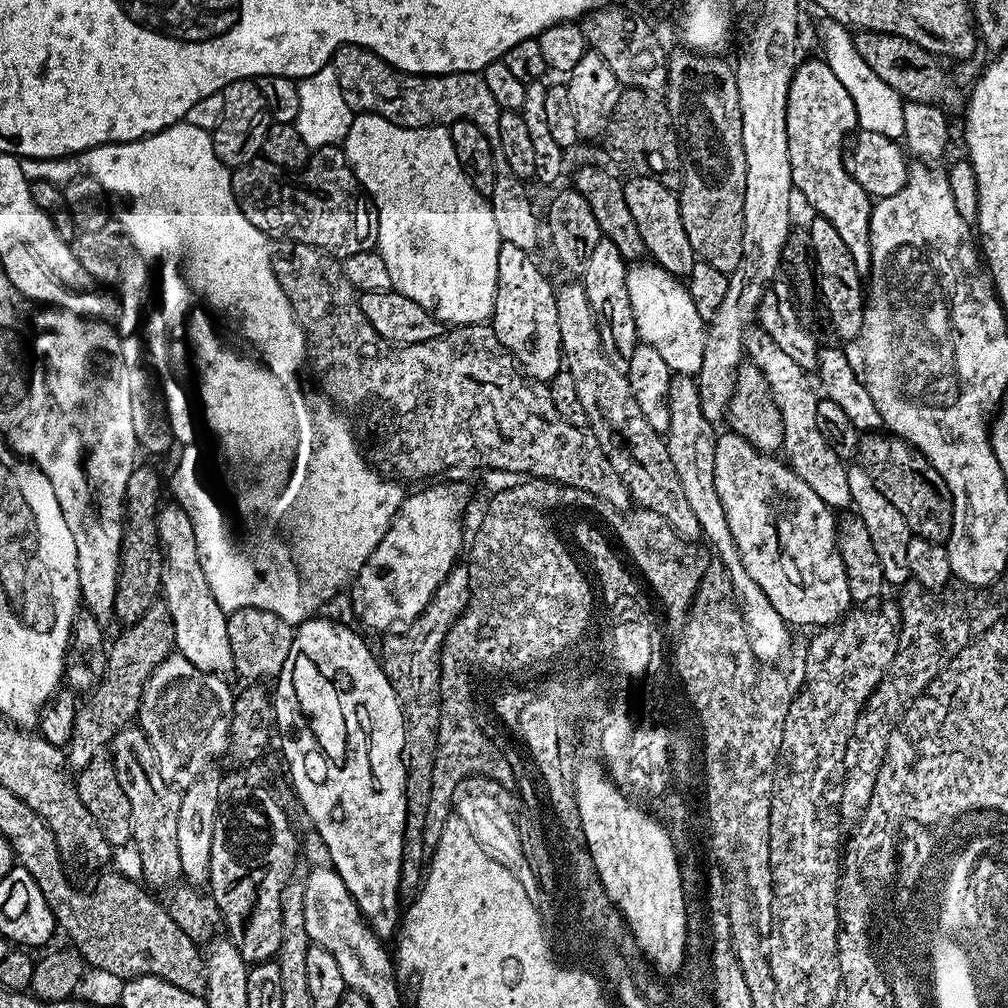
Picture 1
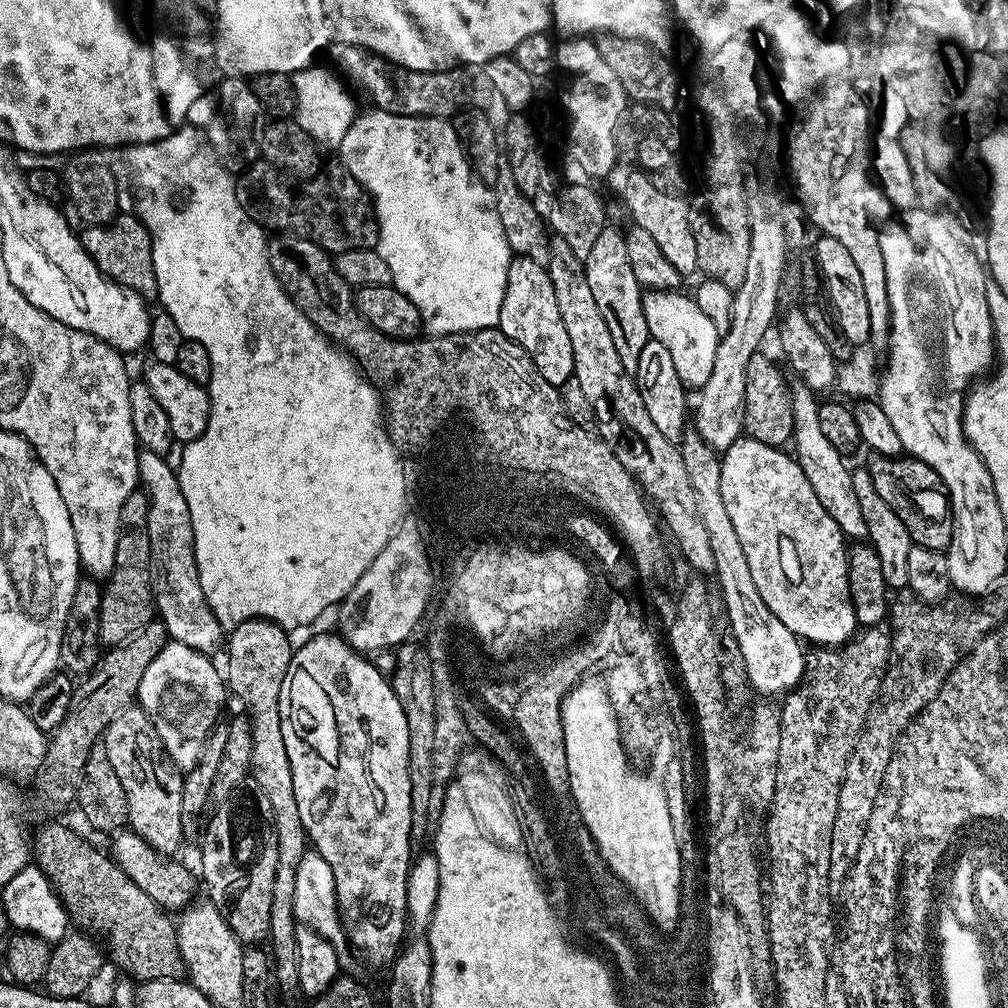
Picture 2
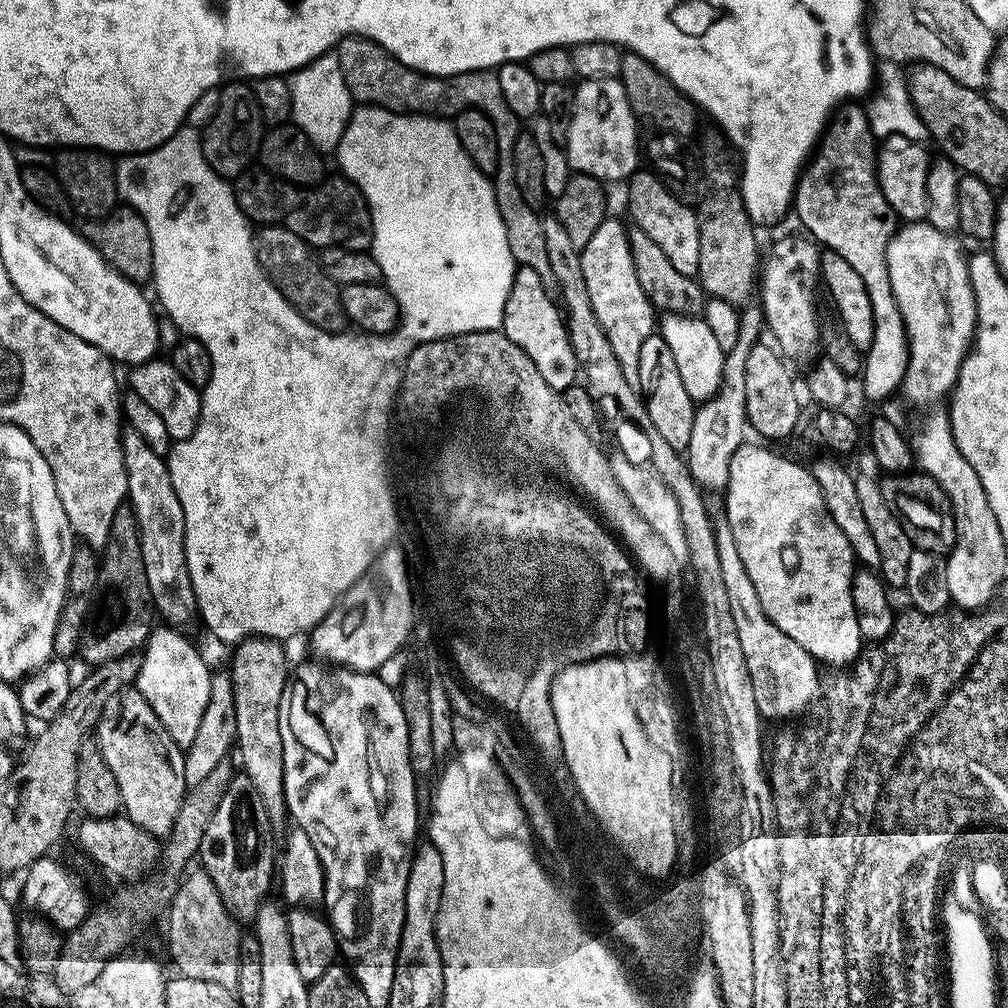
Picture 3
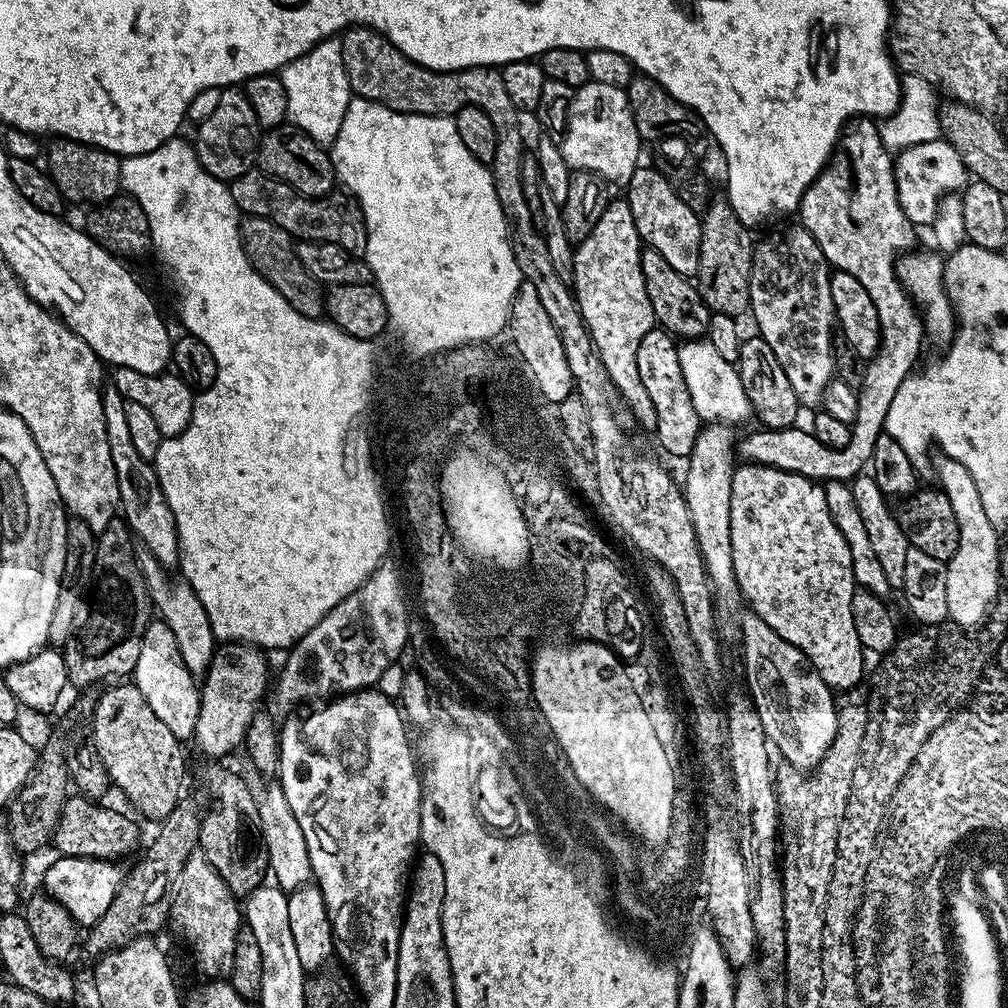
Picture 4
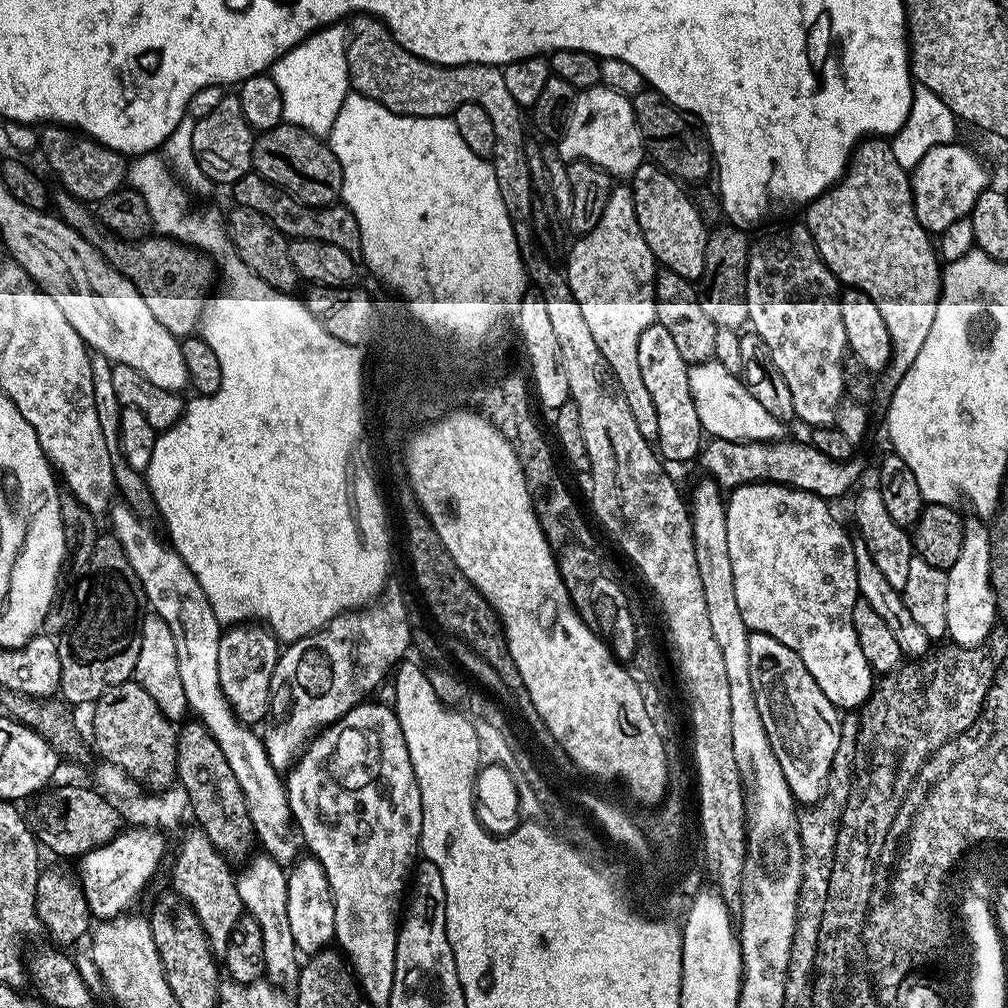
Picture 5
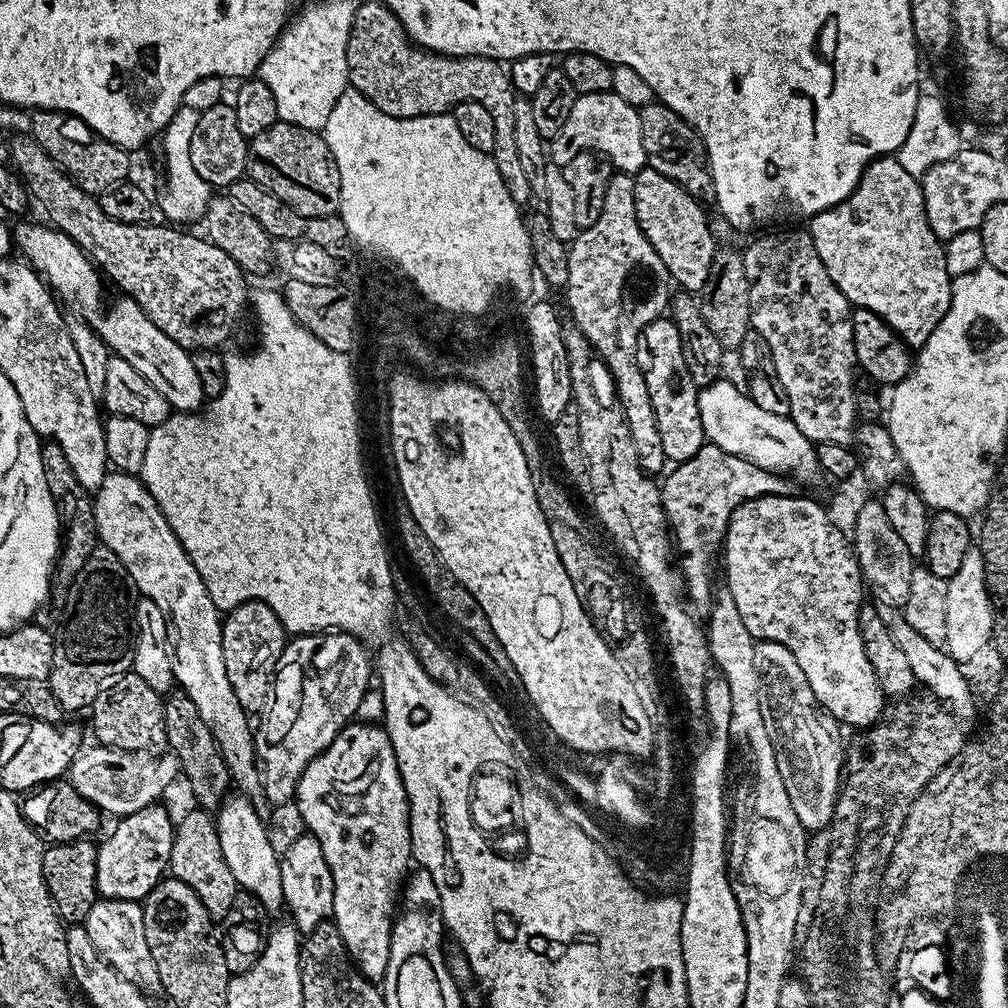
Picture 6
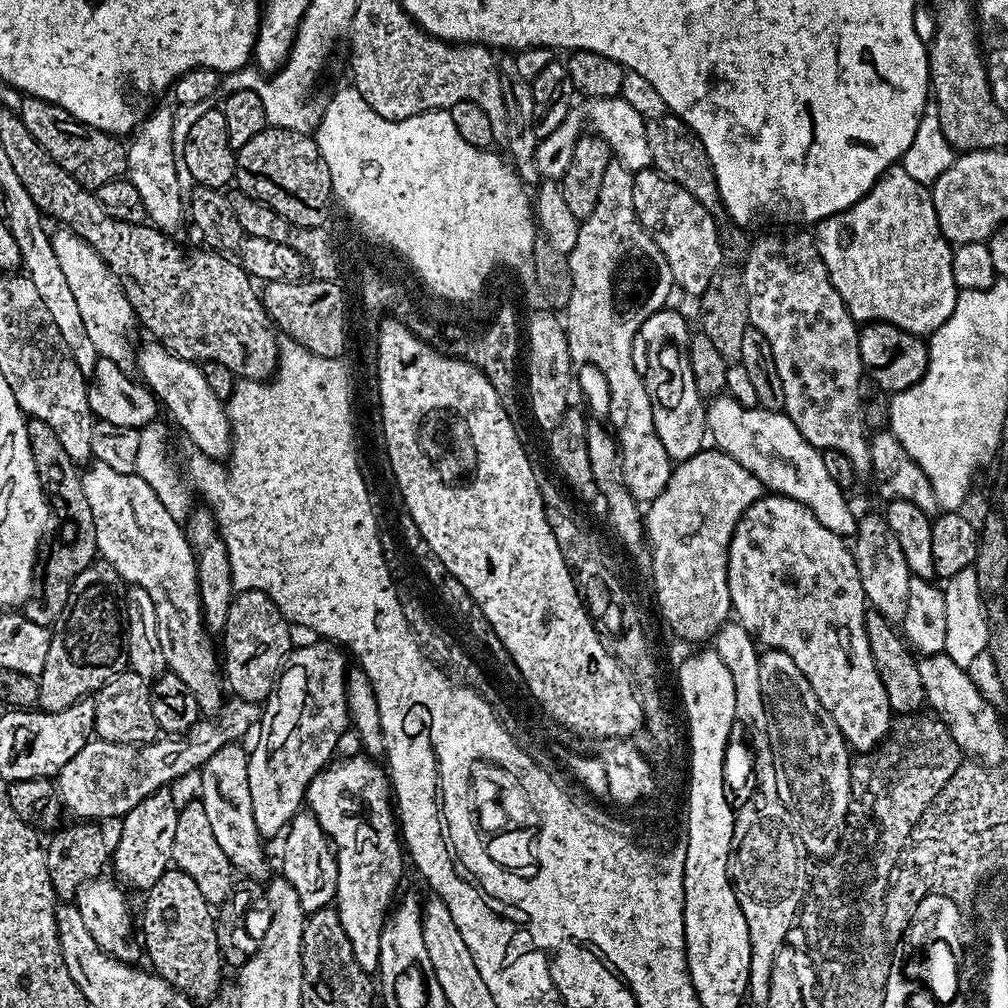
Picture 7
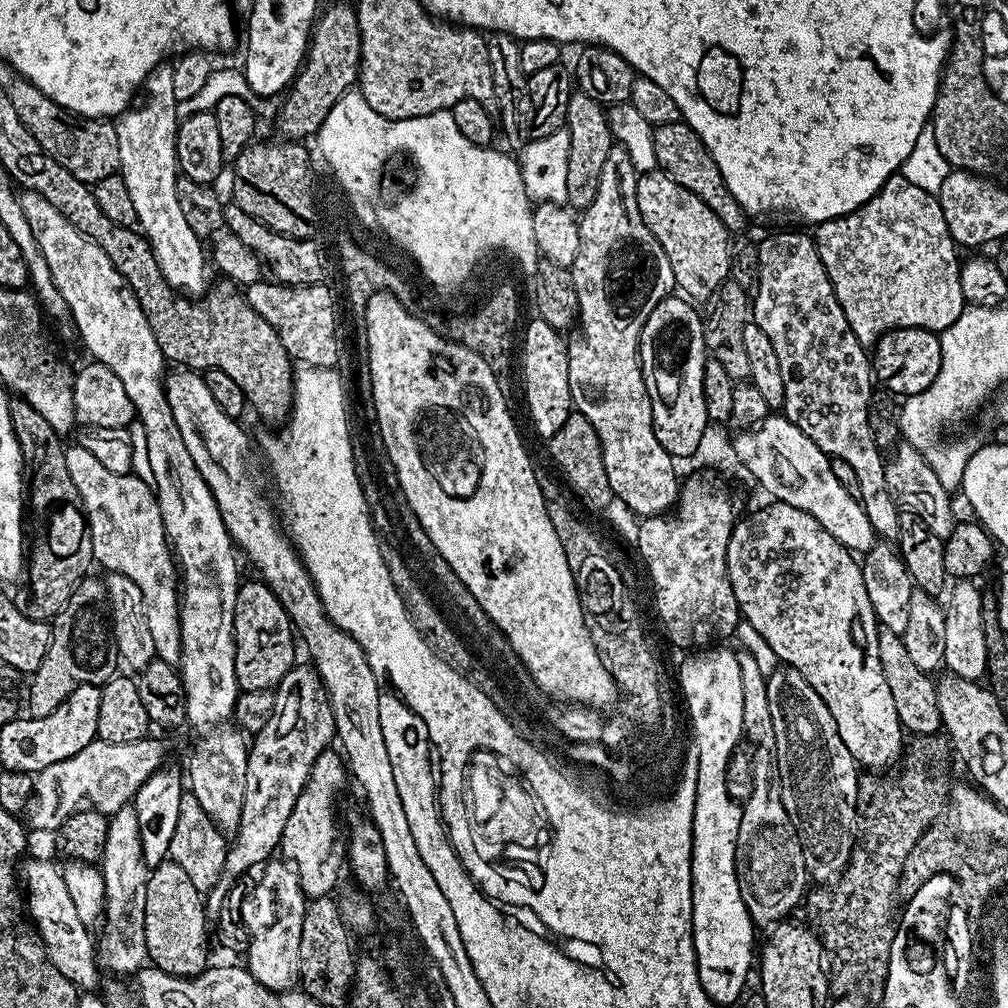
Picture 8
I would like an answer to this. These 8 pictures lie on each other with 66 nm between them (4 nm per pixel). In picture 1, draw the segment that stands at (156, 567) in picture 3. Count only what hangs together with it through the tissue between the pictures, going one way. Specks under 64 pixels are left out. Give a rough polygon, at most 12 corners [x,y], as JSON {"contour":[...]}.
{"contour":[[158,514],[160,590],[175,651],[198,670],[233,671],[226,613],[214,602],[194,522]]}

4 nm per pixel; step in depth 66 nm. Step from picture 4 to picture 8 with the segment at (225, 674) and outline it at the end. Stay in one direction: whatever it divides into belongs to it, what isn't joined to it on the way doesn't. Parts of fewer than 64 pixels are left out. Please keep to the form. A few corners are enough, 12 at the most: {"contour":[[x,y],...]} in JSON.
{"contour":[[245,579],[234,602],[241,693],[269,691],[297,663],[271,588]]}

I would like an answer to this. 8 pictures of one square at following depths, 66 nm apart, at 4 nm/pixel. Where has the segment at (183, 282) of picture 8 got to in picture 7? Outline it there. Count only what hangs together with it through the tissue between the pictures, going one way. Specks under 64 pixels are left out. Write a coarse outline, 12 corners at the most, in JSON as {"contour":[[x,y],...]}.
{"contour":[[153,107],[126,144],[126,178],[165,234],[186,208],[173,109]]}

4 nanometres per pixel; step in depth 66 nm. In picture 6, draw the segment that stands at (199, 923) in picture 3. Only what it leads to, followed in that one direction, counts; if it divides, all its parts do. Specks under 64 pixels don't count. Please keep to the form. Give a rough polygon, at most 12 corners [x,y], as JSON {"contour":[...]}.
{"contour":[[195,810],[175,825],[168,867],[212,918],[238,885],[216,826]]}

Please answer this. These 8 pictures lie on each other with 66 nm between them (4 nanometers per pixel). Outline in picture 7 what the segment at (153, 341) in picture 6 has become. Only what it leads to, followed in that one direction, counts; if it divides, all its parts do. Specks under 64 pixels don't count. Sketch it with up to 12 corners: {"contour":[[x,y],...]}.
{"contour":[[139,345],[139,379],[201,457],[232,450],[203,367]]}

